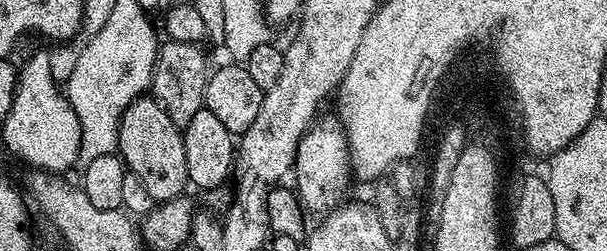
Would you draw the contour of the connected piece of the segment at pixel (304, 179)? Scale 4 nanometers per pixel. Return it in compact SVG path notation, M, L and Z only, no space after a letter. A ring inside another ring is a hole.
M330 116L319 124L311 125L300 140L298 154L294 157L292 178L298 181L296 193L307 211L317 206L334 208L339 205L338 194L346 190L346 185L352 182L352 167L350 165L350 148L346 144L346 132L342 129L337 117Z

